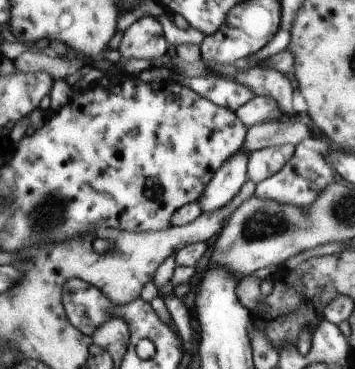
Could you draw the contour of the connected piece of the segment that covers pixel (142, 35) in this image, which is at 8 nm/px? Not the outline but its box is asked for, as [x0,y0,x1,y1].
[117,17,167,60]

